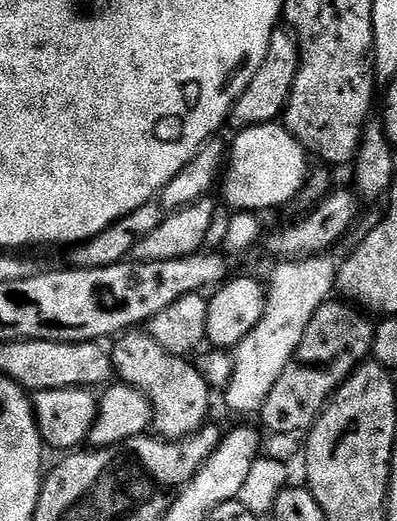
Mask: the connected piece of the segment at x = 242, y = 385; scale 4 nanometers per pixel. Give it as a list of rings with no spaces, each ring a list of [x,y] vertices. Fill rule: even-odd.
[[[317,254],[315,256],[288,258],[277,263],[280,265],[273,270],[272,281],[267,281],[266,284],[266,299],[262,318],[258,322],[258,326],[254,326],[254,330],[250,330],[250,334],[246,334],[246,338],[242,338],[242,342],[236,345],[234,349],[232,380],[222,392],[230,411],[254,412],[254,414],[261,411],[267,396],[274,389],[275,383],[278,382],[278,378],[281,377],[292,356],[296,354],[299,343],[302,342],[303,334],[306,332],[311,318],[314,317],[315,311],[330,300],[333,295],[331,292],[337,291],[336,269],[338,264],[335,259],[332,261],[330,257],[331,255],[328,254]]]

